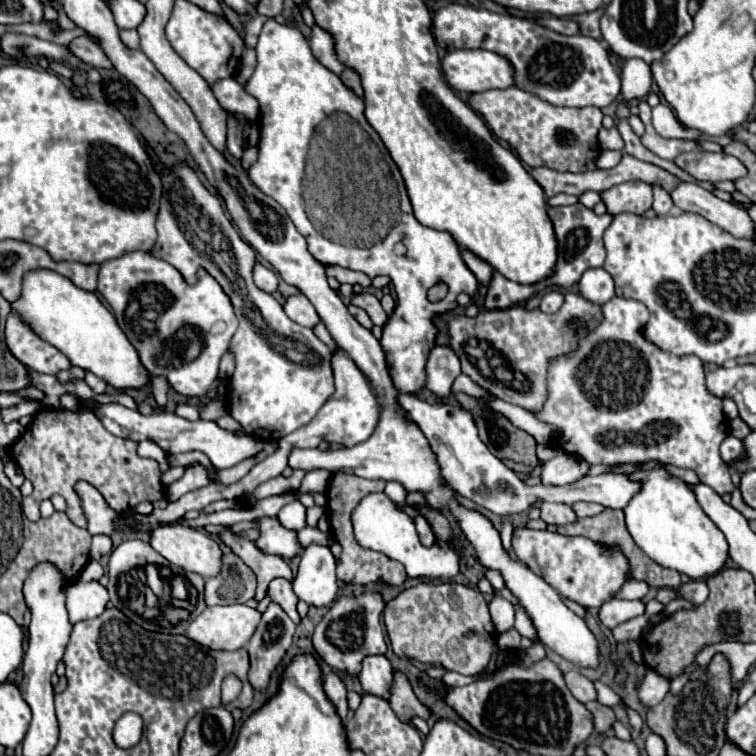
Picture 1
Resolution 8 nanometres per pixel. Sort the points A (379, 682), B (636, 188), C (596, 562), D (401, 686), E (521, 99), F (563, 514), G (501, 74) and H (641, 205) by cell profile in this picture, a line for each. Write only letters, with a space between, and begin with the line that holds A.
A
B H
C
D
E
F
G

